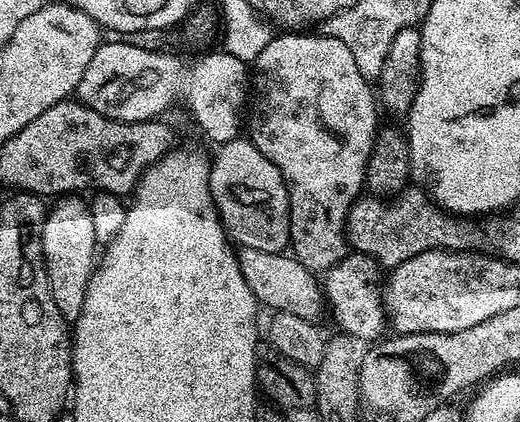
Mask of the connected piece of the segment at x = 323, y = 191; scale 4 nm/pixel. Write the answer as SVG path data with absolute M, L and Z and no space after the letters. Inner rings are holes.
M289 30L284 34L274 35L272 40L263 46L263 50L258 54L257 59L251 64L251 107L247 112L247 132L249 128L248 139L253 145L261 151L279 170L283 182L287 186L289 195L289 233L290 249L292 255L298 262L307 266L314 272L326 272L335 264L338 264L348 253L348 241L345 238L345 222L349 216L350 206L356 201L365 188L365 171L369 162L369 155L373 150L373 140L377 137L379 121L377 121L377 112L379 113L379 104L375 99L375 92L371 89L370 81L359 74L359 66L355 62L355 54L339 42L339 38L322 34L322 36L312 36L309 30Z

